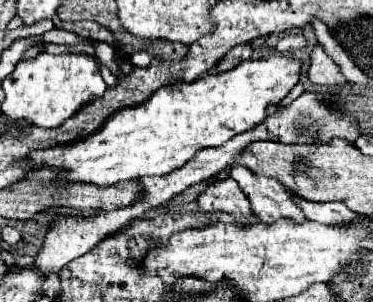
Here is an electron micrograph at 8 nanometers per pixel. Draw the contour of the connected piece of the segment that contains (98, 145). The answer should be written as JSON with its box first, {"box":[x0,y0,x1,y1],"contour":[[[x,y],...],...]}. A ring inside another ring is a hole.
{"box":[29,55,301,185],"contour":[[[285,55],[251,59],[235,69],[217,75],[205,75],[185,85],[161,87],[143,105],[127,107],[111,115],[103,127],[73,145],[55,145],[29,153],[39,167],[61,169],[59,181],[83,181],[95,185],[115,185],[119,181],[165,175],[179,169],[195,157],[197,151],[219,147],[233,135],[253,129],[267,117],[267,107],[279,105],[297,85],[301,61]]]}

